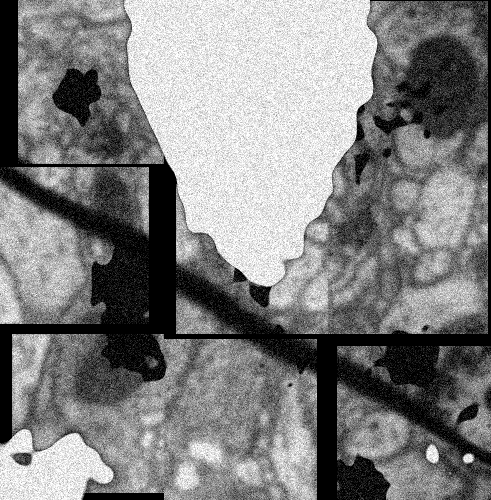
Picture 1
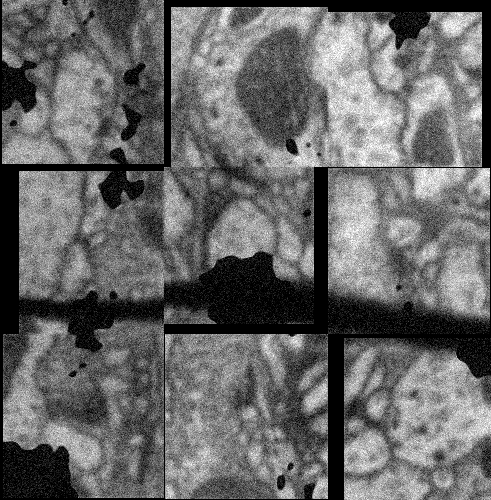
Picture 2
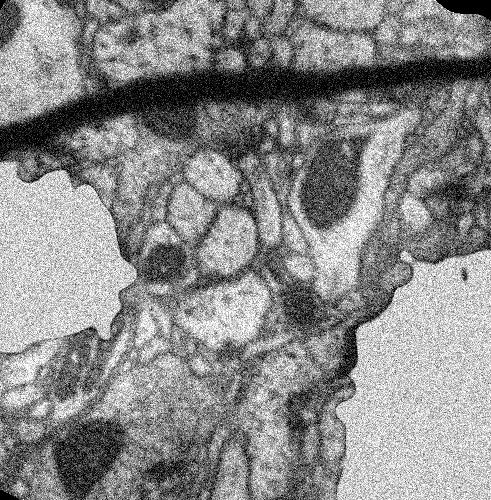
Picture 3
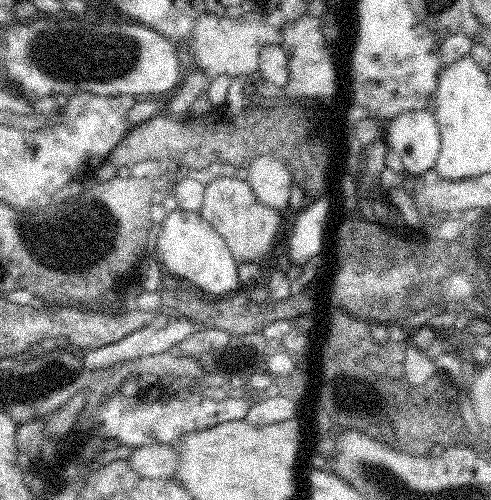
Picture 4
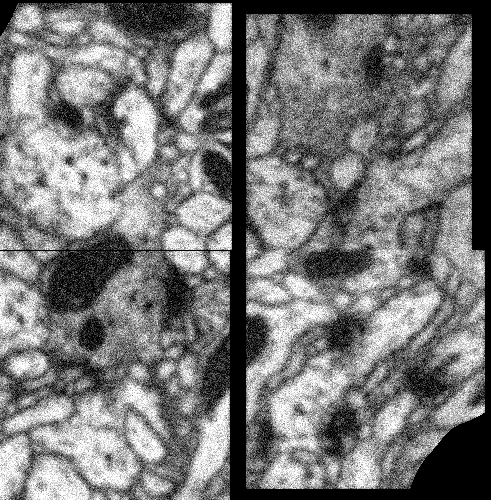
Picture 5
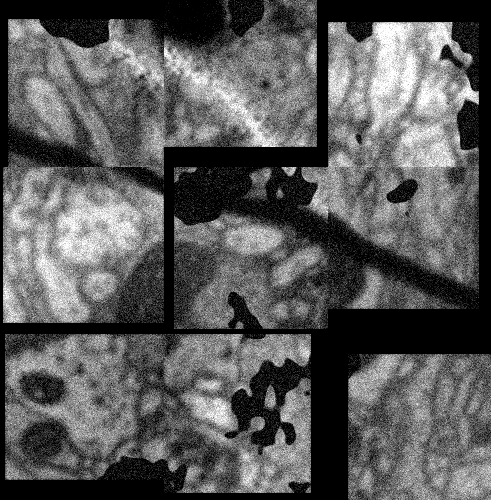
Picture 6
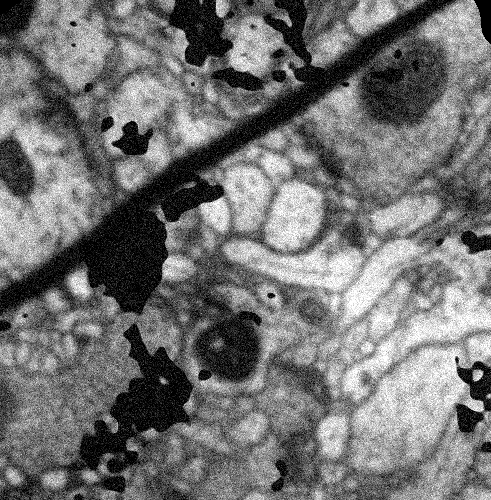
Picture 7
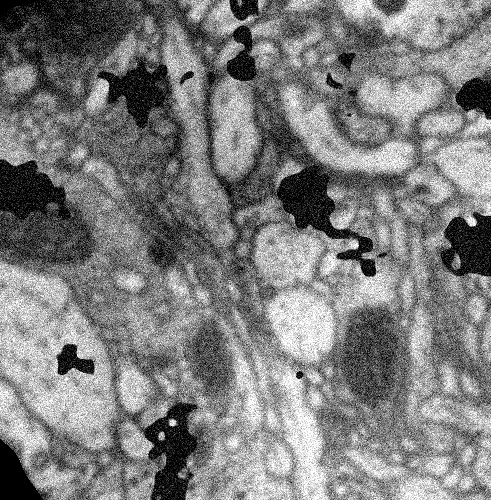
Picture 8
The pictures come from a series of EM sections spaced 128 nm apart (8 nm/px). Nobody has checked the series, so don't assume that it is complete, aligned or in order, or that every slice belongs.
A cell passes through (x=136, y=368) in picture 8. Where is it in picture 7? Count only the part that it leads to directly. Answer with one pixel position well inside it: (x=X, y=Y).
(x=330, y=431)

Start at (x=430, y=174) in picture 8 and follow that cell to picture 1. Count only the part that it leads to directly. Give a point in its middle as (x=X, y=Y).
(x=403, y=195)

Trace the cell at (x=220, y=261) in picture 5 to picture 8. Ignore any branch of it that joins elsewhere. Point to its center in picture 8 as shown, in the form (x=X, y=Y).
(x=302, y=326)

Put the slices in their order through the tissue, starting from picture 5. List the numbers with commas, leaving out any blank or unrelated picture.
5, 3, 6, 7, 2, 4, 1, 8

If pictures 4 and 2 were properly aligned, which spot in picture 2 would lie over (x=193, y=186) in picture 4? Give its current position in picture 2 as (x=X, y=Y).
(x=301, y=249)

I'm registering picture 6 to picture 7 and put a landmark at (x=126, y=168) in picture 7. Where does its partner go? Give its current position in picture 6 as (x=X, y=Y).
(x=92, y=302)

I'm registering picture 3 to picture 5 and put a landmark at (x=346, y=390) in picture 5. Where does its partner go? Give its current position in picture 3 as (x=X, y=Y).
(x=442, y=243)

